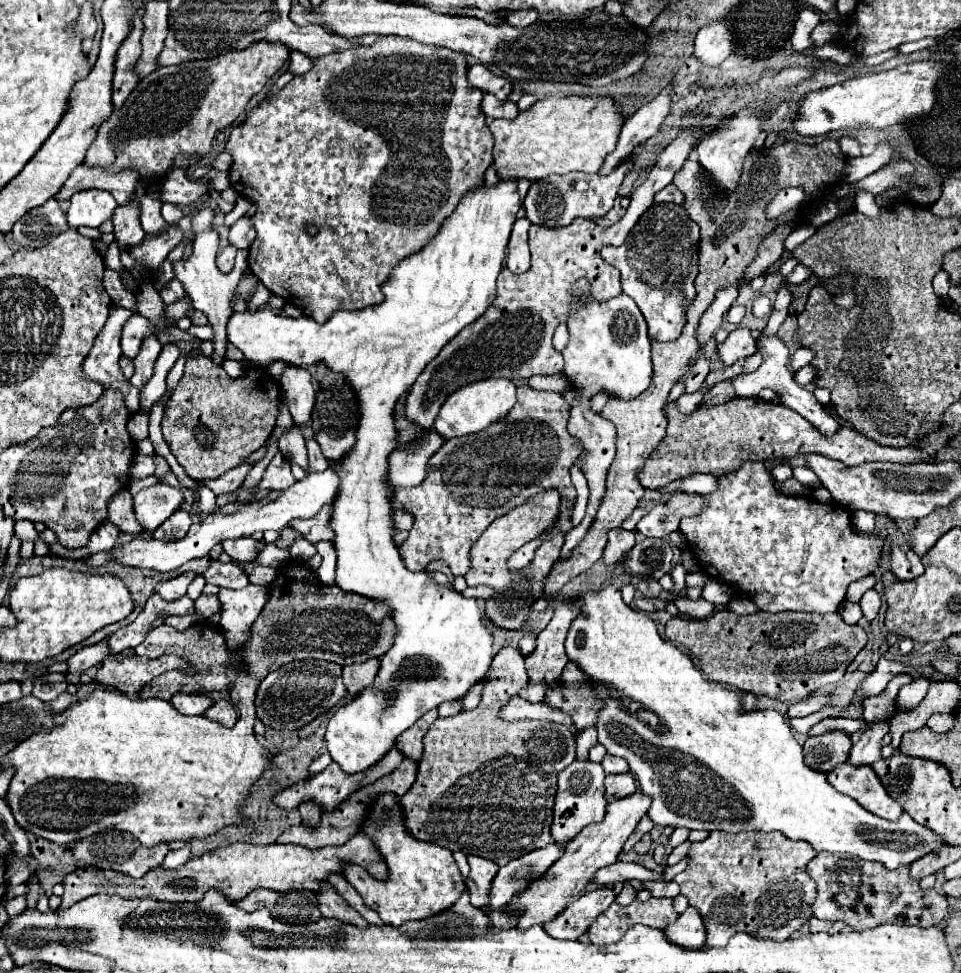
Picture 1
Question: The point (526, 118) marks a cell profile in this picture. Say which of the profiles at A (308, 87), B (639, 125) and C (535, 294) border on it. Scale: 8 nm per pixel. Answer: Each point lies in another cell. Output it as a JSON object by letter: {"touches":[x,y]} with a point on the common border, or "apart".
{"A":{"touches":[493,144]},"B":{"touches":[613,148]},"C":"apart"}

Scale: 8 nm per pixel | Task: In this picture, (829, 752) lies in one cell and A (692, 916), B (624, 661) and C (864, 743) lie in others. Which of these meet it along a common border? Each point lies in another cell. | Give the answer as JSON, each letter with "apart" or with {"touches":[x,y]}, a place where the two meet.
{"A":"apart","B":{"touches":[809,765]},"C":{"touches":[849,751]}}

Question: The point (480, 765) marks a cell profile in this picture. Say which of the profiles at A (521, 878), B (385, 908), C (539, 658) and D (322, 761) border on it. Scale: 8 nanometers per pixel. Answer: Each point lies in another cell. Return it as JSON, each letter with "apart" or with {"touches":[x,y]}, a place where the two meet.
{"A":{"touches":[526,853]},"B":{"touches":[419,839]},"C":{"touches":[527,676]},"D":"apart"}

